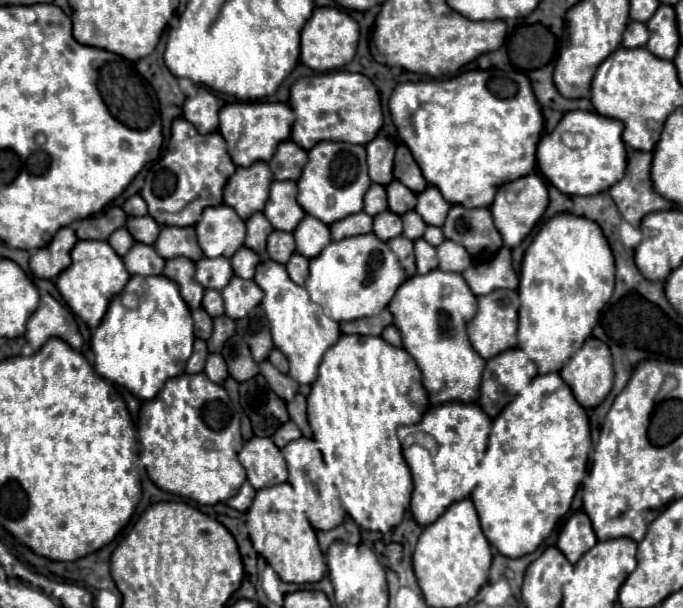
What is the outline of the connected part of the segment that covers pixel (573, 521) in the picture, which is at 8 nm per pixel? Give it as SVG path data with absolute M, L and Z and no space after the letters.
M574 512L566 520L566 524L558 536L556 546L568 558L570 564L576 564L580 560L580 556L584 552L588 552L596 542L598 542L596 534L592 540L592 524L590 524L588 516L584 512Z

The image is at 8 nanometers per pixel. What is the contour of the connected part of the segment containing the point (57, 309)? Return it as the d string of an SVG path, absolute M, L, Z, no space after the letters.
M44 294L40 298L36 314L32 314L32 318L28 320L26 340L38 352L48 338L60 338L74 350L80 350L82 346L82 336L78 332L72 312L50 294Z

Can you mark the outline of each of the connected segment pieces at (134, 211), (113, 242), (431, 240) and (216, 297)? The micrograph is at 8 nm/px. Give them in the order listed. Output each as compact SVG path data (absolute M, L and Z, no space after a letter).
M134 194L134 196L130 196L126 202L124 202L124 212L128 214L128 216L146 216L148 212L146 212L146 206L144 206L144 200L140 198L140 194Z
M120 228L120 230L116 230L116 234L112 234L112 238L108 238L108 244L116 250L118 256L124 256L132 248L134 238L130 236L130 232L126 228Z
M428 226L422 238L424 238L428 244L432 244L434 248L436 248L436 246L440 246L440 244L444 242L444 234L442 234L442 228L436 228L436 226Z
M206 290L204 292L204 300L202 300L202 308L212 316L222 316L224 314L224 302L220 298L220 292L218 290Z

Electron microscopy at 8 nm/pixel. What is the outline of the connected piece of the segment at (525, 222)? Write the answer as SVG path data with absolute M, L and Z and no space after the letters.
M528 174L524 178L518 178L516 182L508 182L508 184L500 186L500 190L496 192L496 198L490 206L490 212L494 216L494 222L502 236L504 246L508 246L508 248L518 246L538 224L538 220L546 212L546 206L548 206L548 190L546 190L544 180L538 174Z

